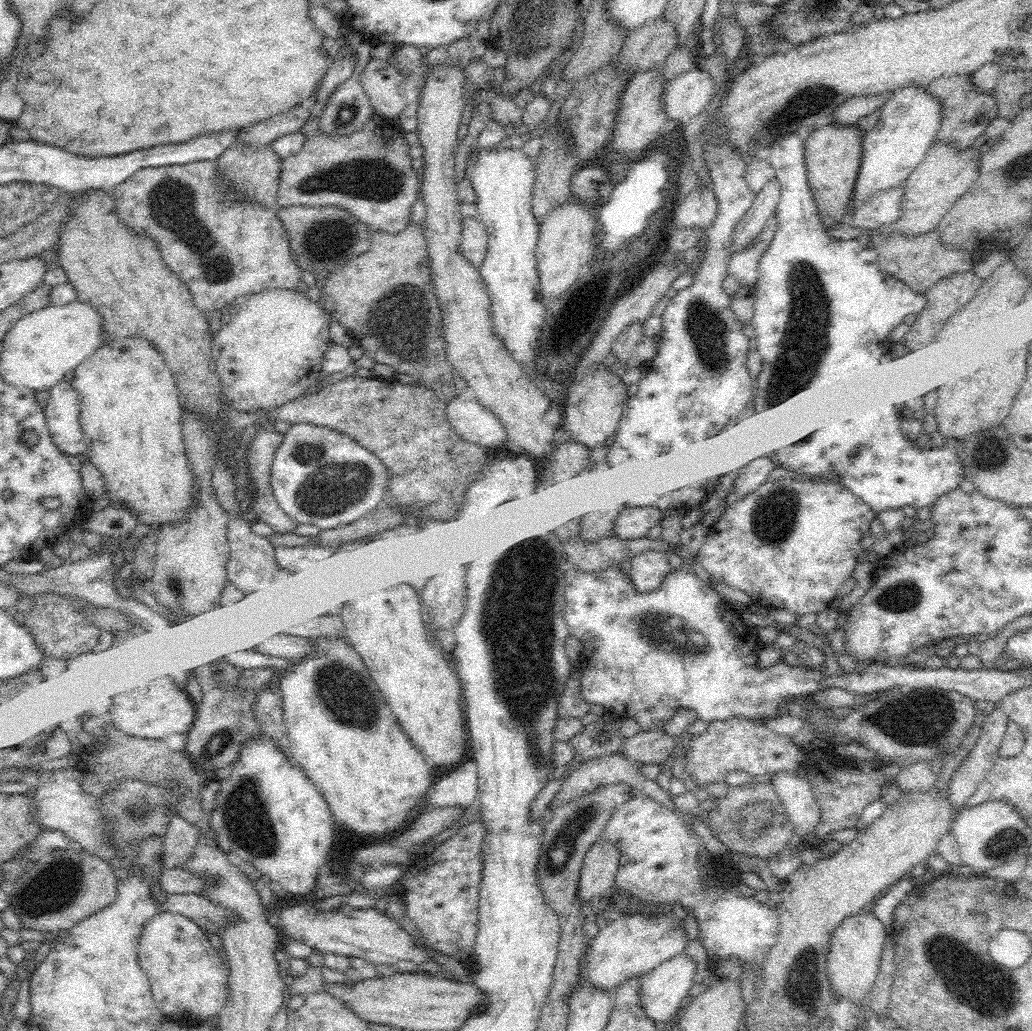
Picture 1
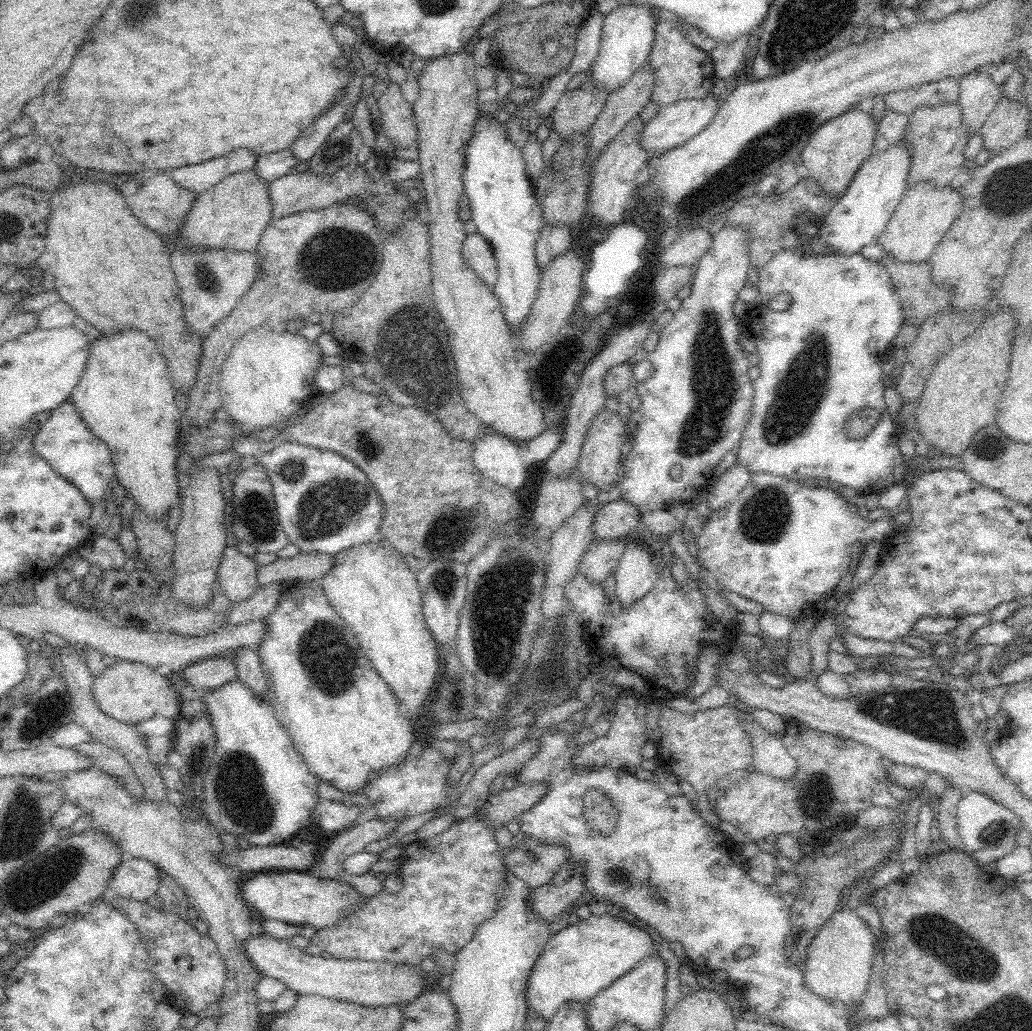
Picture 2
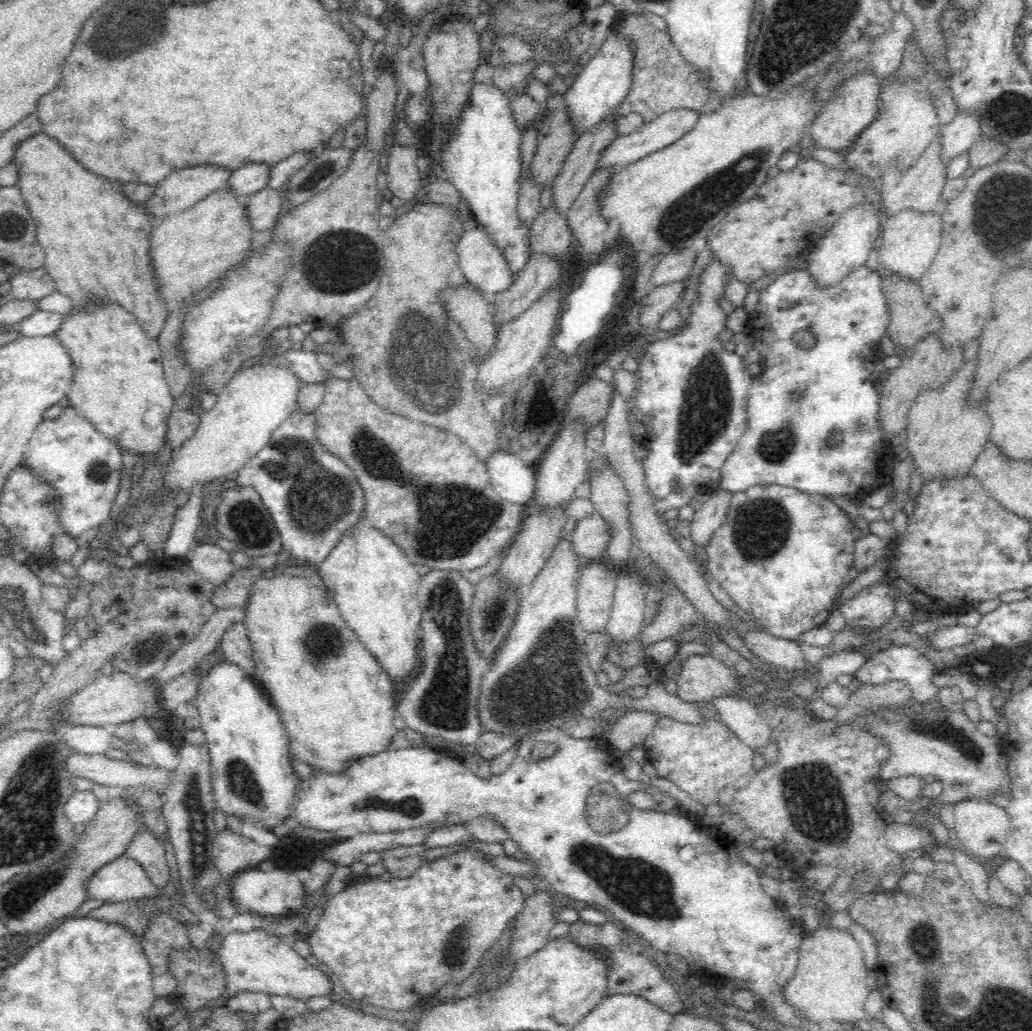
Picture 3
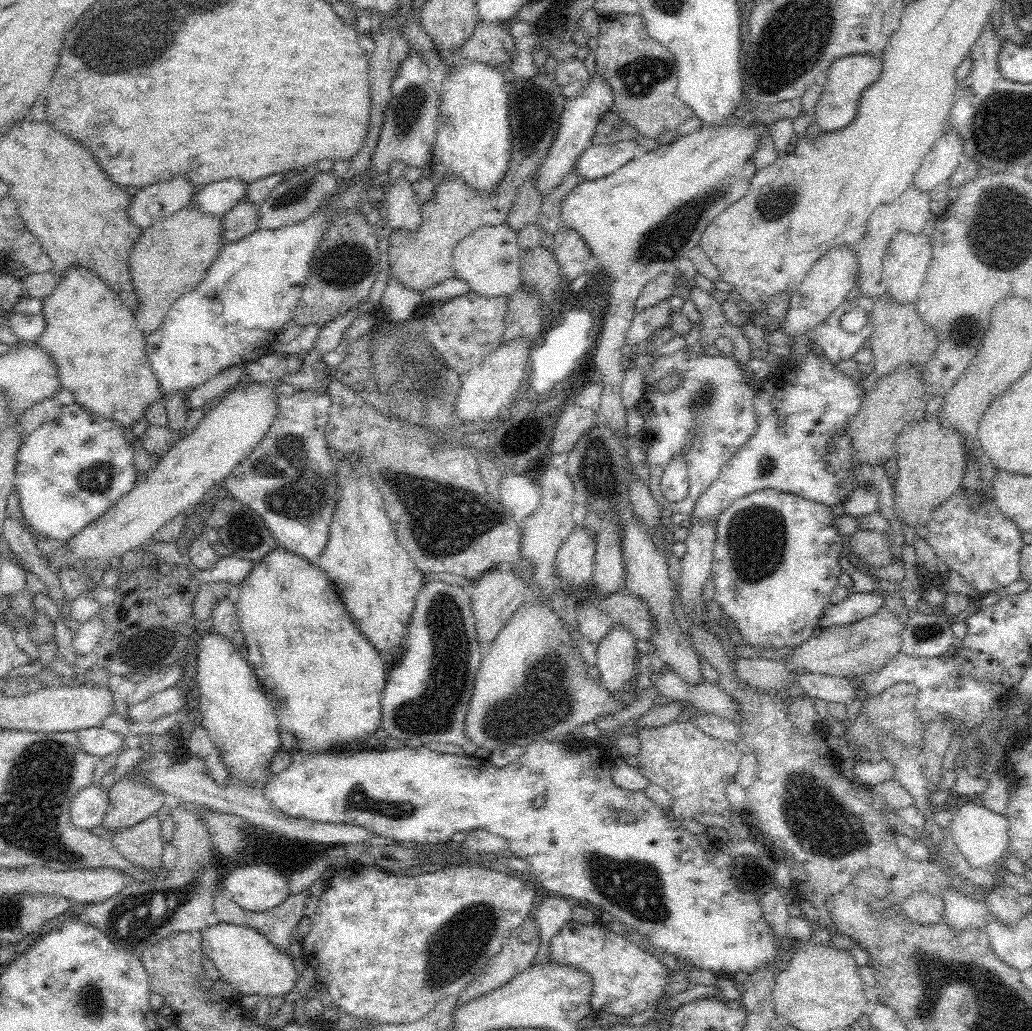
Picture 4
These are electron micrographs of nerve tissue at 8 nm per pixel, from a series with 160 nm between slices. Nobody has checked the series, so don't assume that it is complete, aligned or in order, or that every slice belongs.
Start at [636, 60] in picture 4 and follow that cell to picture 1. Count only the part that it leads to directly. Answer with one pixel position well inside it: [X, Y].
[688, 0]

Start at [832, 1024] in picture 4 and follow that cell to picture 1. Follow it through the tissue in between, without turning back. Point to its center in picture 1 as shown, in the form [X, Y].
[855, 953]

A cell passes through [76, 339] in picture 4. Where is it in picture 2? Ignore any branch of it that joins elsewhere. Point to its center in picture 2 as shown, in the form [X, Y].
[126, 396]

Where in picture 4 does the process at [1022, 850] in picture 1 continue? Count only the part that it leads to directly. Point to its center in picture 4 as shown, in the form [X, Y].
[981, 836]

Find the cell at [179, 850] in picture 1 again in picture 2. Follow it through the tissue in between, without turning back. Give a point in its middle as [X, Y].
[122, 737]

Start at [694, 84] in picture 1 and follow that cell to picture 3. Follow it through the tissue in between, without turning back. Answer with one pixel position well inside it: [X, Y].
[670, 127]

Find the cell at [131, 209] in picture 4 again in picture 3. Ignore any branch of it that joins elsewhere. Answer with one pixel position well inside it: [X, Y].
[183, 189]

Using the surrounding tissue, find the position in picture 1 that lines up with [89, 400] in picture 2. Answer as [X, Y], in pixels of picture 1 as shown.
[84, 386]

